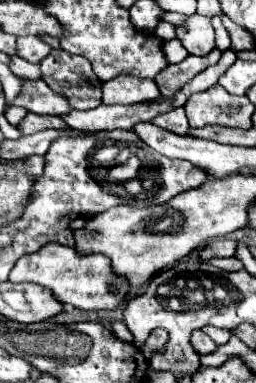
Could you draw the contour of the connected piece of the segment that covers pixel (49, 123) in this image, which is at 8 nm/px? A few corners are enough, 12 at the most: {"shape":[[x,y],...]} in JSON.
{"shape":[[35,113],[17,125],[23,135],[43,129],[65,129],[61,117],[39,117]]}

